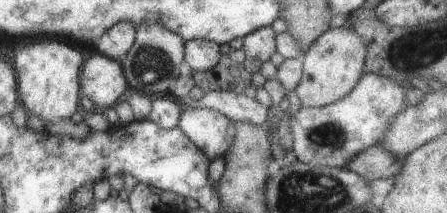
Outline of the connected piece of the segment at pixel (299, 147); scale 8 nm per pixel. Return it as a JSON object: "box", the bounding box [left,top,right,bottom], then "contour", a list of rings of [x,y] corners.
{"box":[289,72,407,168],"contour":[[[370,72],[363,73],[360,76],[360,79],[355,83],[355,86],[350,90],[350,93],[343,95],[338,101],[334,103],[329,103],[323,105],[319,108],[300,108],[297,111],[296,115],[290,116],[289,124],[290,124],[290,133],[293,137],[293,152],[298,160],[300,160],[303,164],[308,164],[309,166],[328,166],[329,168],[346,168],[347,163],[361,151],[368,149],[370,146],[376,146],[380,144],[385,138],[386,130],[389,129],[390,124],[394,121],[394,118],[397,114],[400,114],[406,107],[407,101],[405,98],[405,85],[399,84],[395,82],[393,79],[390,79],[386,76],[379,76]]]}

